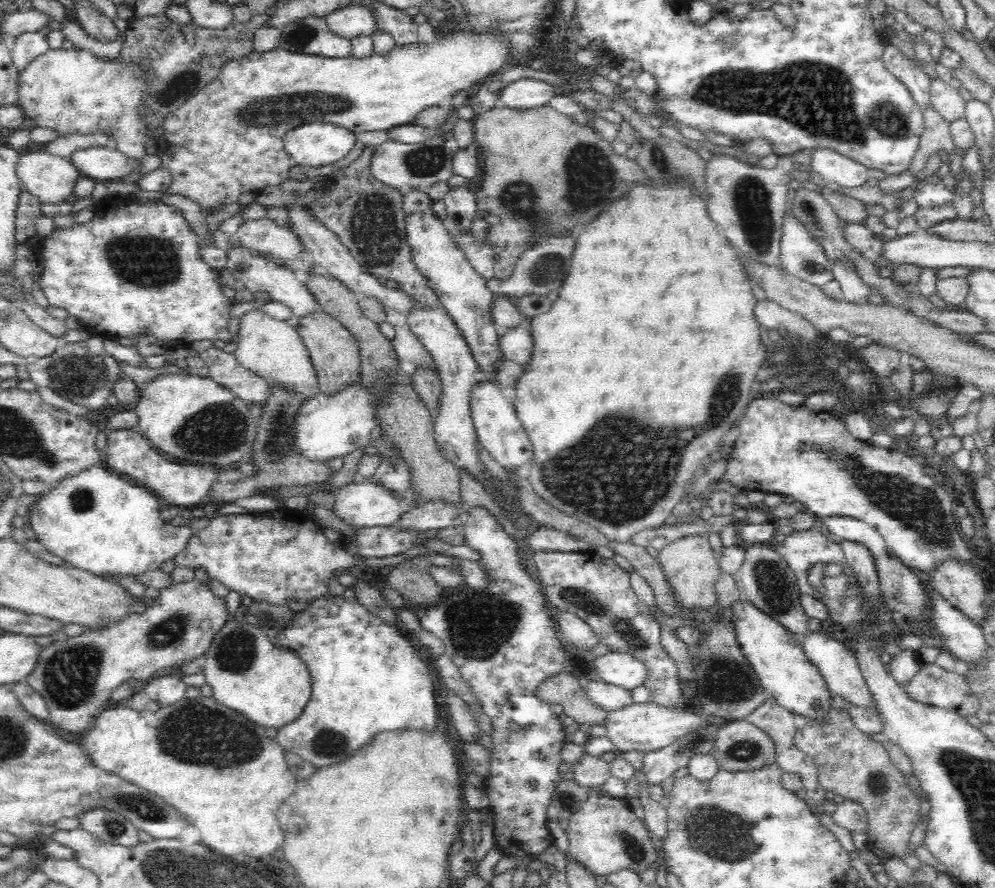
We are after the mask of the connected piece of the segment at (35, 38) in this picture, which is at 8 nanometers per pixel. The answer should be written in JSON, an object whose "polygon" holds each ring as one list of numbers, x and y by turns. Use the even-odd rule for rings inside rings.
{"polygon":[[24,32,24,34,13,38,11,59,14,66,22,71,34,58,38,58,47,50,50,50,50,47,46,35,40,32]]}

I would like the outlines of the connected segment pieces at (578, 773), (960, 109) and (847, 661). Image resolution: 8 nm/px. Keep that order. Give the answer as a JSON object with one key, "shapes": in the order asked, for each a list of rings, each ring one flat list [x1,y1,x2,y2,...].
{"shapes":[[[584,753,572,766,573,779,582,787,599,788,610,778,609,761]],[[937,77,930,80,930,102,948,123,964,117,966,101,960,97,958,89,952,87,945,78]],[[808,631,802,637,804,637,802,648,804,648,805,655,820,671,822,678,828,685,829,691,842,696,842,698,845,698,853,705,871,708,874,712,877,712,872,693,870,693,870,689,868,689,868,685,866,685,866,681,862,676,862,669,859,667,853,653,848,649,848,646,834,638,818,633,818,631]]]}

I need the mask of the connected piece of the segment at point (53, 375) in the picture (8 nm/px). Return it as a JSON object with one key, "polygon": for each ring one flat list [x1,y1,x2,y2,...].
{"polygon":[[95,334,94,337,75,344,62,343,52,356,28,362,26,371,29,380,37,386,50,388,58,396,74,404,84,404,86,398,90,400,92,396,96,396,96,392,106,384,115,386,122,374,117,361,104,351,104,340,106,338]]}

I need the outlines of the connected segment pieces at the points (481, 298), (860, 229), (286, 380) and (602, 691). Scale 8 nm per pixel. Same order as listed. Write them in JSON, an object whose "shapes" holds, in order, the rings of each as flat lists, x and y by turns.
{"shapes":[[[412,188,402,194,402,207,404,207,406,240,410,245,414,263,418,271,426,277,426,283,439,298,439,302,448,311,468,344,476,365,486,376,485,382,494,378,496,367,502,360,500,337,492,322,491,306,496,295,487,287,487,279,480,276,464,256,464,253,453,241,444,220,438,218,432,211,432,200,427,190]],[[847,223,844,228,844,237,846,241,852,245,860,254,863,254,870,262,873,262,874,266,877,266,878,270,881,268,892,268,891,277,895,282,896,286,905,286,905,288,917,287,898,281,896,279,895,268,897,263,892,261,884,261,882,257,882,244,883,242,879,239,878,235,874,234,870,229,860,223]],[[260,308,251,309,241,317,235,340,238,348,234,354,238,364,258,373,269,385,279,384,287,392,300,394,305,400,319,394,317,374,310,355,296,327,287,321,274,320]],[[580,678,578,683,582,685,586,698,592,700,608,713,626,708,628,704,633,703,632,693,615,684,606,684,606,682,600,682,600,680,592,682,592,680,586,680,586,678]]]}

